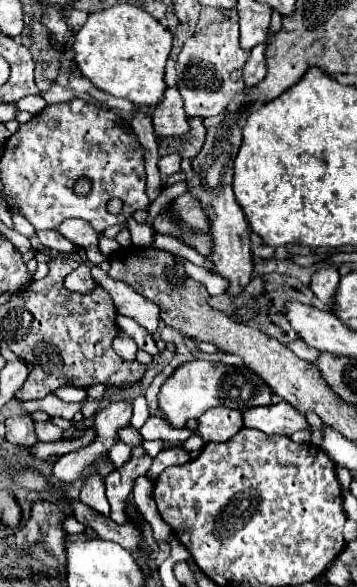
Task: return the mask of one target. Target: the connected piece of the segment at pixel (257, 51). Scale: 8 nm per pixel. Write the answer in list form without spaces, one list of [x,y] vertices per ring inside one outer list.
[[[260,43],[250,51],[250,57],[244,67],[244,81],[248,87],[258,85],[266,77],[266,43]]]

